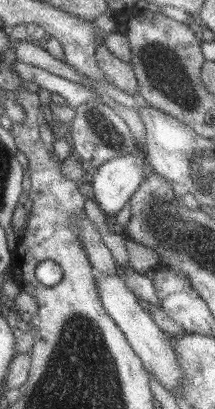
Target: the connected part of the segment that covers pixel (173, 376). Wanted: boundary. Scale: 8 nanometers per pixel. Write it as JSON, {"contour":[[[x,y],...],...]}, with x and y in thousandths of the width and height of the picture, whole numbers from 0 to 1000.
{"contour":[[[488,672],[451,677],[451,711],[470,751],[488,765],[516,775],[516,782],[544,795],[544,802],[572,814],[609,856],[637,866],[656,880],[665,900],[721,924],[740,941],[777,956],[800,956],[823,939],[842,939],[842,902],[823,892],[823,870],[805,858],[800,829],[749,812],[749,804],[721,795],[698,770],[647,748],[647,731],[586,699],[581,687],[553,672]]]}

